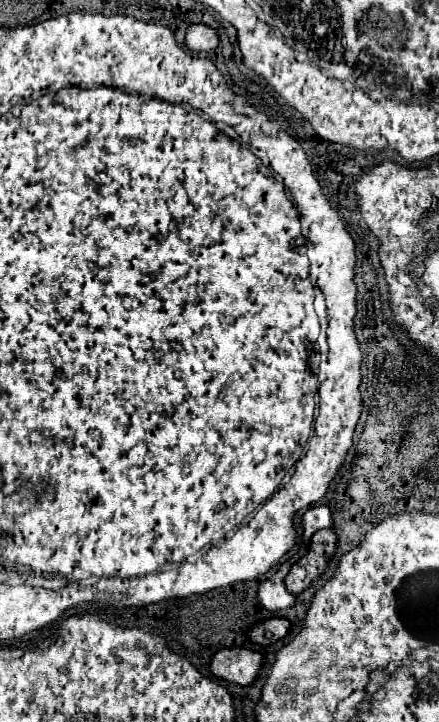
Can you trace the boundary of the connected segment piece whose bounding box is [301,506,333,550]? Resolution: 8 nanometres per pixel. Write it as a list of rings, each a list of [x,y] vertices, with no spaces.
[[[313,506],[309,508],[303,518],[301,518],[301,526],[303,526],[303,542],[301,548],[307,548],[307,542],[311,540],[313,532],[321,530],[321,528],[331,528],[333,520],[331,520],[331,512],[327,506]]]

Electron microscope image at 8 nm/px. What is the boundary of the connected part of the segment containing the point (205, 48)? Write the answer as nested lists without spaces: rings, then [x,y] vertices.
[[[189,24],[187,34],[185,34],[185,44],[187,44],[187,48],[191,48],[195,52],[209,52],[209,50],[217,48],[219,38],[217,38],[215,30],[205,24]]]

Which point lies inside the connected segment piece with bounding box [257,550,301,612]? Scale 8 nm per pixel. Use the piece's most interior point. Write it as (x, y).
(271, 593)

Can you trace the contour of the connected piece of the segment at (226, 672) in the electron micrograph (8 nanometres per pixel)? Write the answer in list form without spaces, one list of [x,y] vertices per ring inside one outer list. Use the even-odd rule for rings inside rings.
[[[221,648],[213,654],[209,670],[217,678],[247,686],[257,678],[261,664],[263,656],[259,652],[249,648]]]

